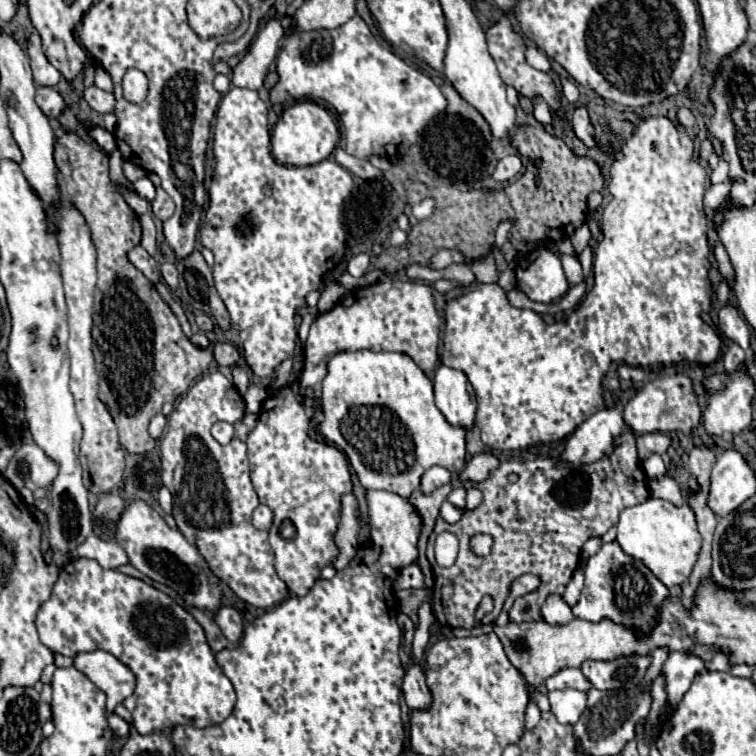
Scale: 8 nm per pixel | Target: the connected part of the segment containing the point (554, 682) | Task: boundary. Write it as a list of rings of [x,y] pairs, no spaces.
[[[565,668],[559,670],[557,674],[553,674],[547,680],[547,690],[559,690],[559,688],[575,688],[575,690],[583,690],[587,692],[591,688],[591,684],[585,680],[585,676],[581,674],[579,668]]]

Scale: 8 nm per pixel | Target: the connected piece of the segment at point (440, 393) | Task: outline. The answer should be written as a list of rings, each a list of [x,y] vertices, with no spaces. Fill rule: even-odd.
[[[441,364],[435,370],[433,386],[435,386],[435,404],[443,412],[443,416],[455,426],[469,428],[475,420],[477,400],[475,390],[465,378],[465,374],[461,370],[453,370]]]

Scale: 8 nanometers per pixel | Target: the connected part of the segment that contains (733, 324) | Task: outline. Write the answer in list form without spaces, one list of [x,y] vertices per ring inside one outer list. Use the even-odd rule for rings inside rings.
[[[727,306],[719,310],[719,326],[729,339],[739,344],[744,350],[750,349],[751,330],[747,322],[737,314],[735,308]]]

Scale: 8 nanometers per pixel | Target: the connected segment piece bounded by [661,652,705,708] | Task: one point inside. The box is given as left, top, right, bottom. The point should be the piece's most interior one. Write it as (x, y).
(680, 669)

